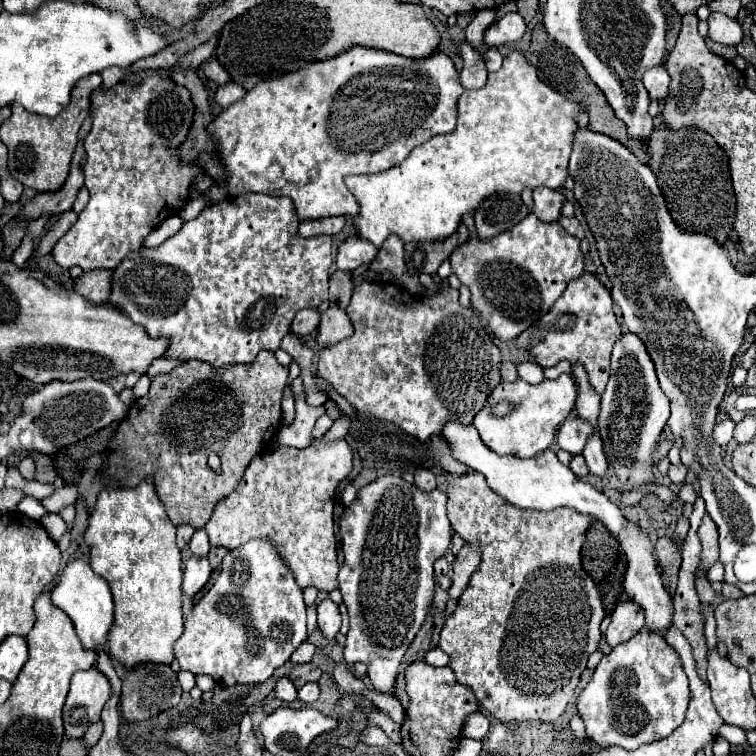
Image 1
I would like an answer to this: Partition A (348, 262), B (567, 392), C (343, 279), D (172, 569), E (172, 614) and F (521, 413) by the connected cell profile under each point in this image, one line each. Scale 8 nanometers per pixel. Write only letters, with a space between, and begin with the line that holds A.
A
B F
C
D E

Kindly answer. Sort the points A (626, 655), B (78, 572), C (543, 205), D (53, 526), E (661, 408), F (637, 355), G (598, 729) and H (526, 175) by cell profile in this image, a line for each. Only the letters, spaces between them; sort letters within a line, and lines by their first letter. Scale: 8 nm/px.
A G
B
C
D
E F
H

